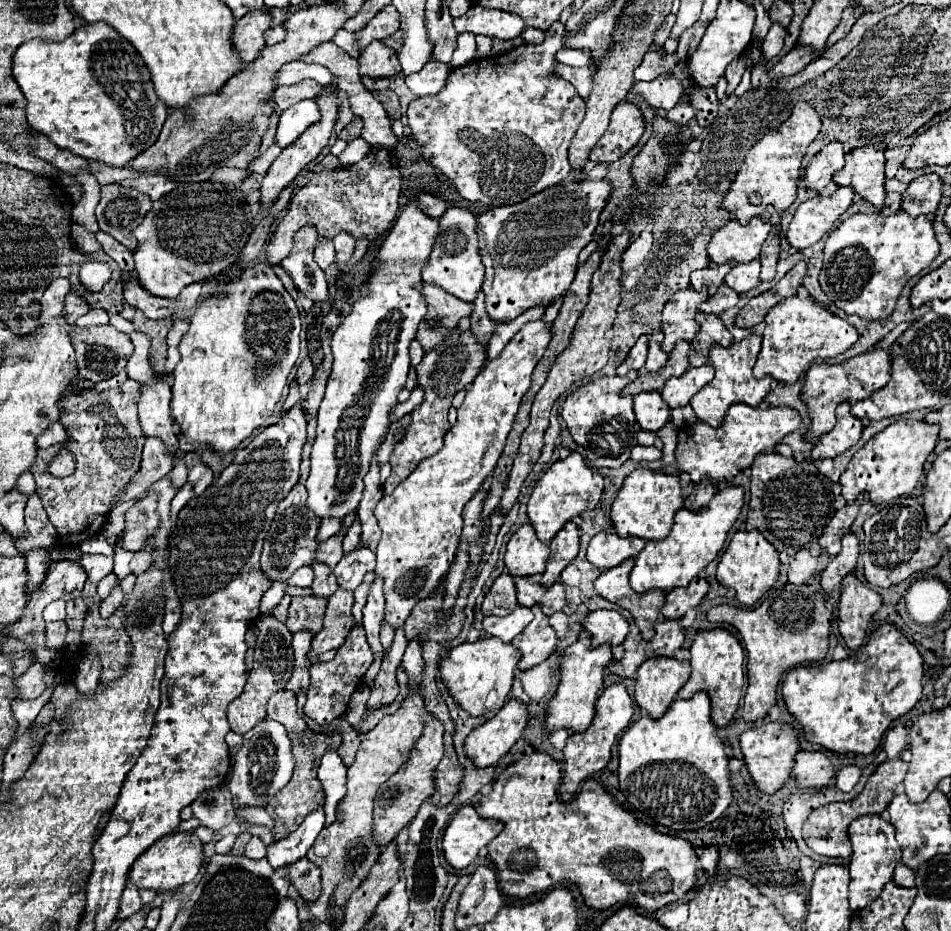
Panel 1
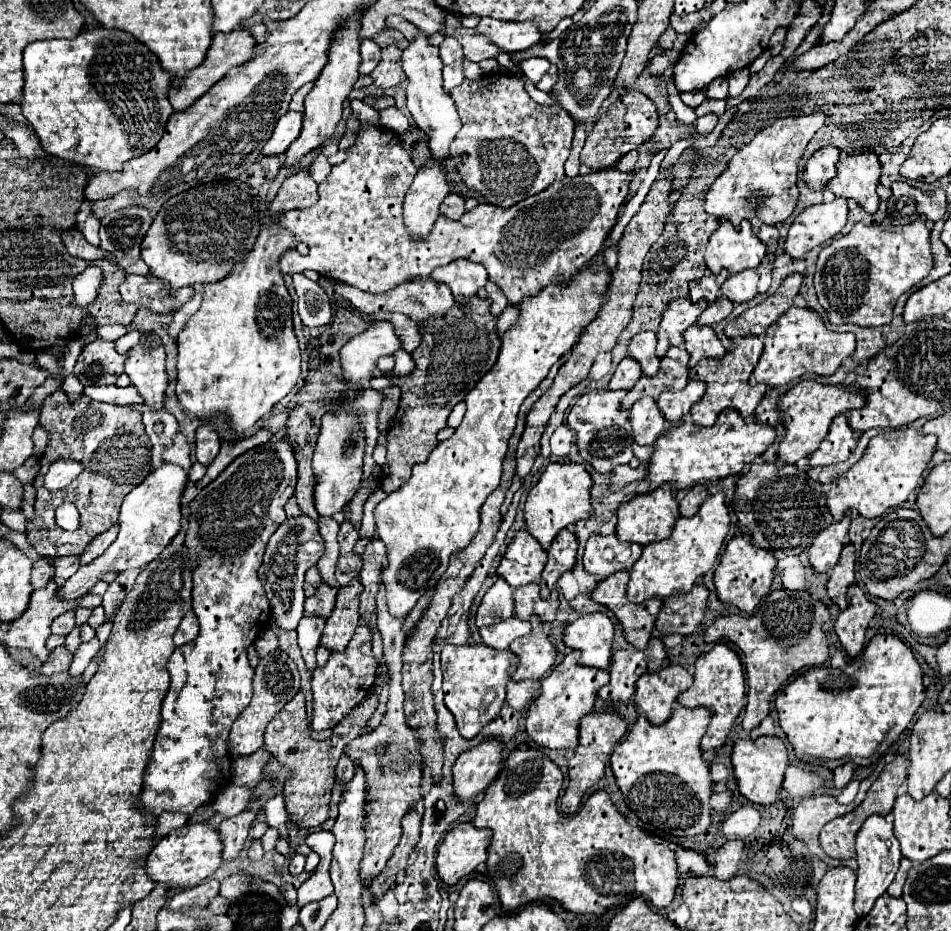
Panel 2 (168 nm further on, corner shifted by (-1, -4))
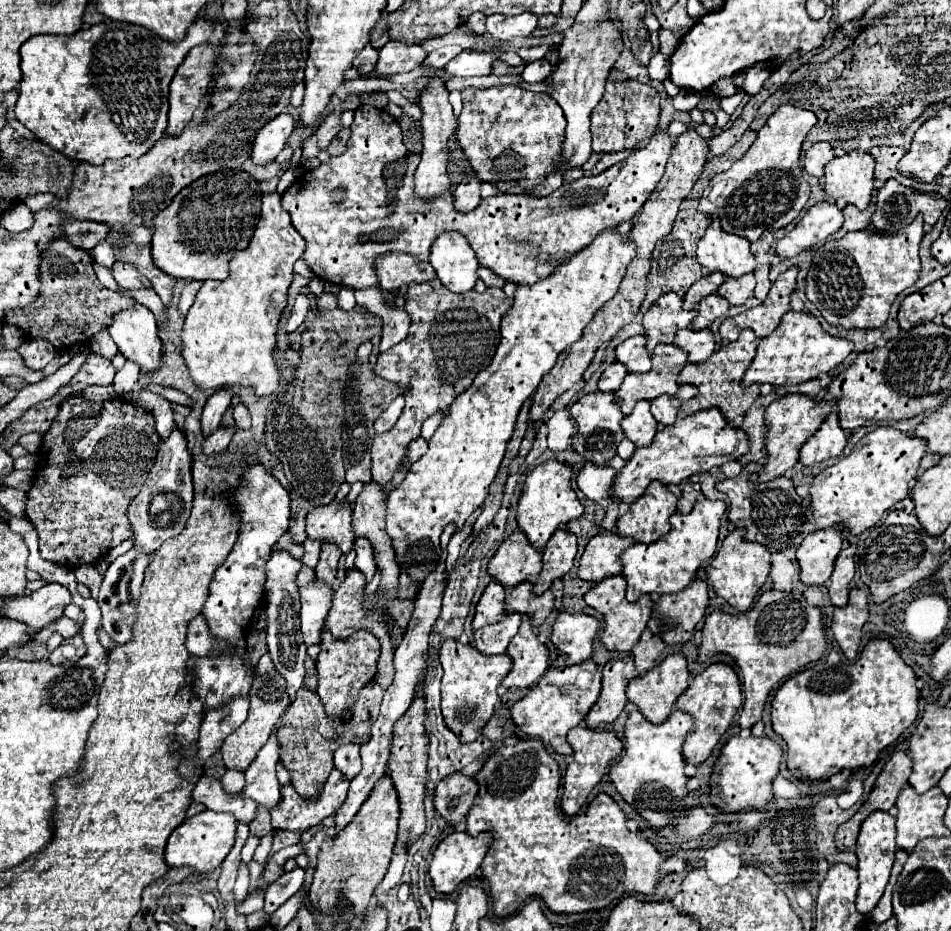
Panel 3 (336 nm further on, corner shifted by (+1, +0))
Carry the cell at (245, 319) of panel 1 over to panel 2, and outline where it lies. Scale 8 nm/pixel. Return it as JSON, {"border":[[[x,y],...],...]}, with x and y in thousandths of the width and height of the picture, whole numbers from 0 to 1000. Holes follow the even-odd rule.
{"border":[[[282,238],[275,243],[273,253],[261,275],[250,281],[236,301],[215,307],[212,329],[187,359],[185,423],[198,447],[223,449],[229,445],[240,445],[246,462],[254,466],[263,462],[275,447],[284,445],[286,436],[311,415],[315,404],[315,374],[307,350],[307,322],[292,288],[294,277],[307,267],[317,274],[324,272],[324,264],[313,260],[303,245]]]}

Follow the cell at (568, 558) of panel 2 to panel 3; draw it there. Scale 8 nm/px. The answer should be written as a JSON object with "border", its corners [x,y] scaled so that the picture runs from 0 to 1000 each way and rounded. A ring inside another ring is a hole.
{"border":[[[585,569],[570,593],[572,610],[566,619],[566,625],[562,627],[559,636],[562,638],[574,636],[578,632],[580,623],[591,621],[601,610],[604,597],[606,597],[606,576],[597,569]]]}

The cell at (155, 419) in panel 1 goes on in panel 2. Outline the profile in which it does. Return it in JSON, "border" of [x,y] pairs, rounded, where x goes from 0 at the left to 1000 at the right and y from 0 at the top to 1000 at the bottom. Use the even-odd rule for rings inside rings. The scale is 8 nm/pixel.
{"border":[[[162,357],[149,359],[147,367],[132,382],[132,402],[139,415],[151,425],[151,434],[168,440],[172,438],[172,421],[177,415],[175,402],[175,378],[168,361]],[[151,369],[160,369],[160,376],[151,376]]]}

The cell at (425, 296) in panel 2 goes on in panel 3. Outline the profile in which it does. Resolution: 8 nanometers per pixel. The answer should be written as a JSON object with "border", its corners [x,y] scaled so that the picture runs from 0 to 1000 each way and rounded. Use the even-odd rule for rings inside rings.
{"border":[[[404,273],[404,277],[397,279],[397,299],[402,314],[414,316],[423,305],[452,303],[458,299],[458,292],[450,281],[442,281],[431,273]]]}

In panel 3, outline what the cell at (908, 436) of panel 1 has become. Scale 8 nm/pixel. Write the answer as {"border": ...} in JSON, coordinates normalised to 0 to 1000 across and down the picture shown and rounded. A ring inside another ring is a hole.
{"border":[[[923,458],[911,466],[894,490],[881,494],[854,516],[854,554],[860,567],[887,563],[896,574],[904,574],[923,563],[932,548],[955,533],[957,516],[963,513],[967,492],[974,488],[972,470],[955,468],[942,460]]]}

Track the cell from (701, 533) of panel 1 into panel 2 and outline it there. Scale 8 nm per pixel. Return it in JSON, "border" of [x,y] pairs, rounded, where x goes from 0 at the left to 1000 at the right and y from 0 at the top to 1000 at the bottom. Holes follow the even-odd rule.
{"border":[[[755,528],[751,533],[744,533],[728,556],[719,554],[713,556],[705,578],[696,582],[686,582],[679,589],[675,589],[675,597],[671,599],[671,604],[667,604],[662,612],[660,642],[673,649],[686,640],[700,642],[726,636],[732,623],[753,606],[766,567],[768,567],[768,554],[761,539],[761,531]]]}

